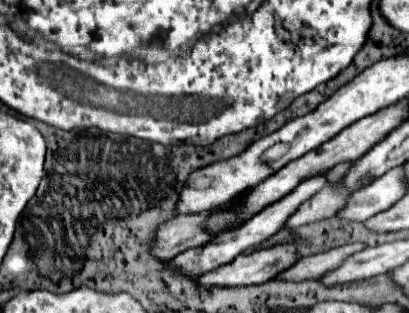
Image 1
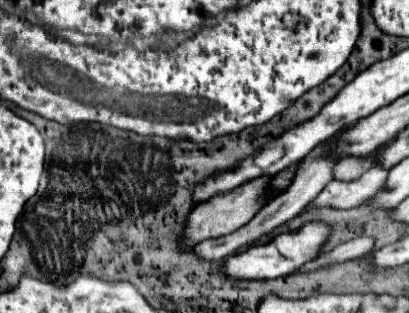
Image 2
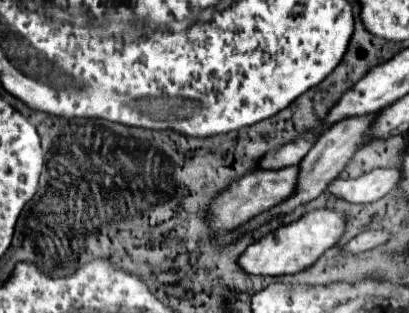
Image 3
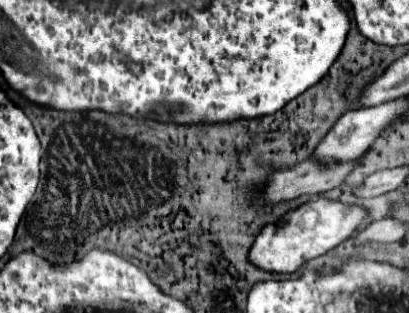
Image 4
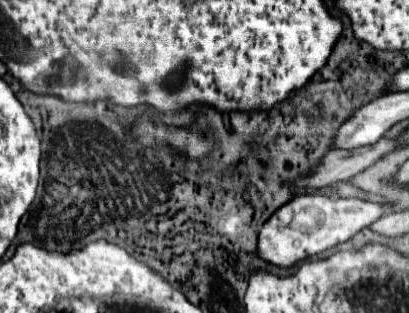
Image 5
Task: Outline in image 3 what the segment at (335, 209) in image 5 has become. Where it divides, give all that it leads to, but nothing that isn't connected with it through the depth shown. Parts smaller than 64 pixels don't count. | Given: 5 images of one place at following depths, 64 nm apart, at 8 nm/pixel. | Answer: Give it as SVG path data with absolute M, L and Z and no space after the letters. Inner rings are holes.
M314 210L306 216L302 216L298 222L292 222L288 226L278 228L276 232L264 236L262 240L254 242L244 250L244 254L238 258L238 264L248 274L258 276L284 276L284 274L296 274L308 266L312 266L328 248L332 248L338 238L344 232L344 216L334 210Z

